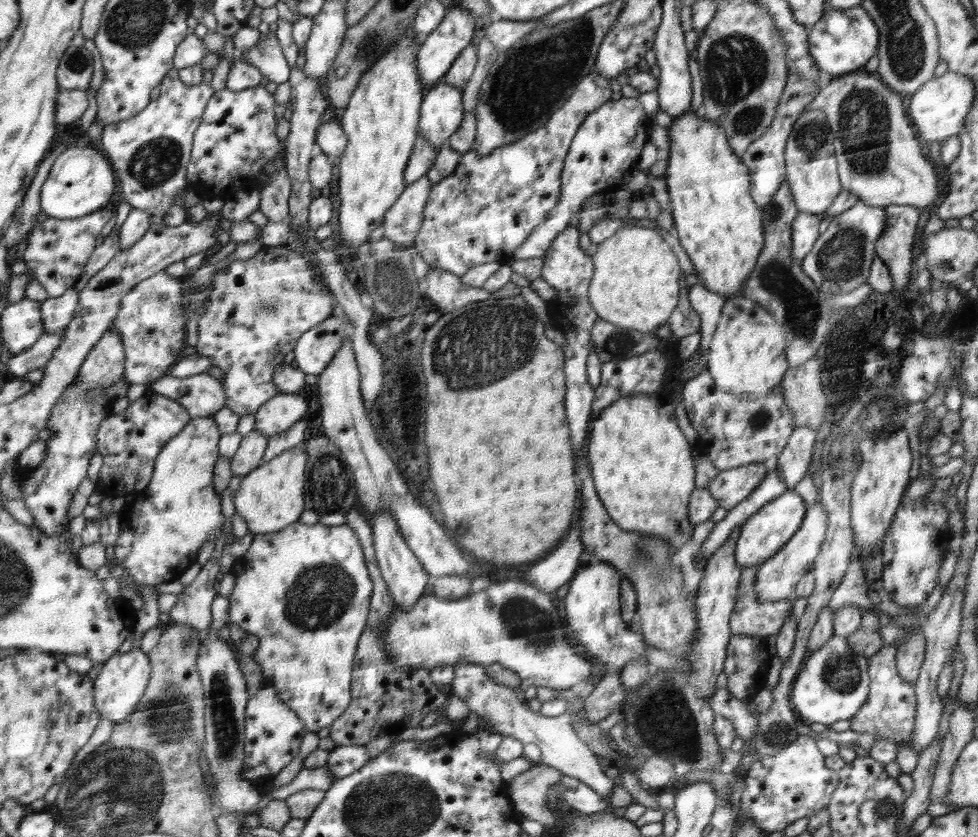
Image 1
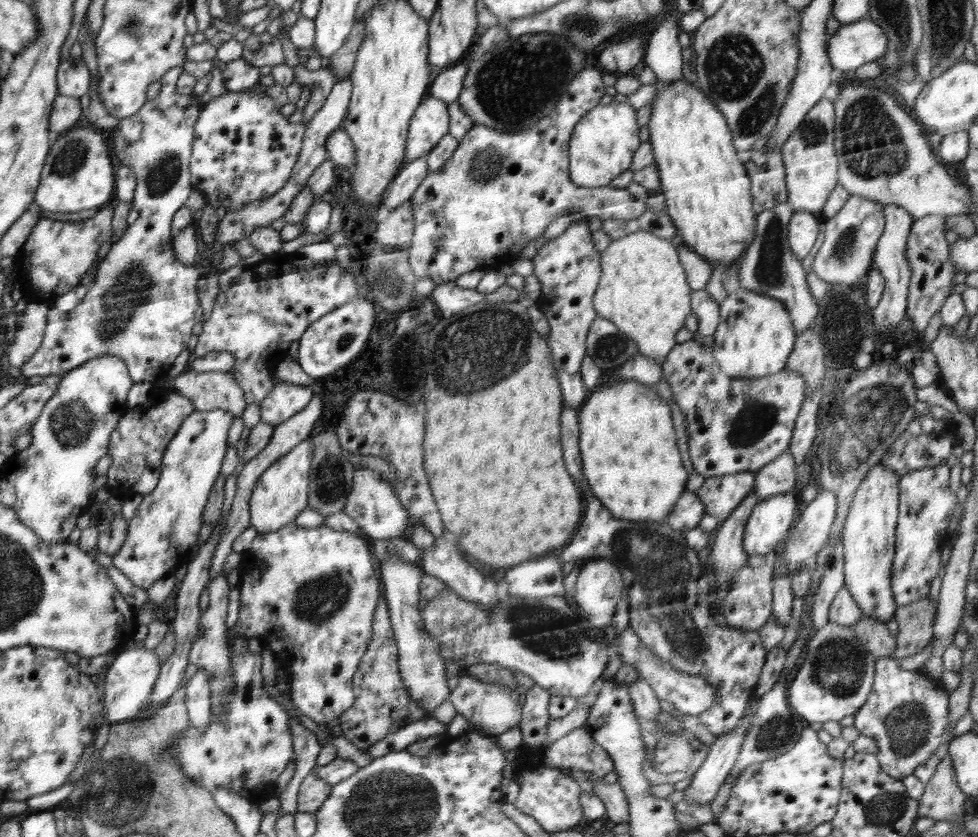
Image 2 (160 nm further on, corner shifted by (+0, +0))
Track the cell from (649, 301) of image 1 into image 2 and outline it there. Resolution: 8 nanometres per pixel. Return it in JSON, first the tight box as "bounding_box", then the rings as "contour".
{"bounding_box":[594,231,692,363],"contour":[[[638,231],[612,240],[602,253],[602,278],[594,296],[598,316],[611,320],[636,344],[640,355],[660,363],[675,348],[676,332],[692,312],[686,273],[673,244],[655,233]]]}

